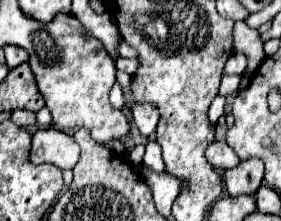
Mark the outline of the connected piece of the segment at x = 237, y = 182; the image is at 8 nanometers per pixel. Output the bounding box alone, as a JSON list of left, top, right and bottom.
[223,159,263,197]

